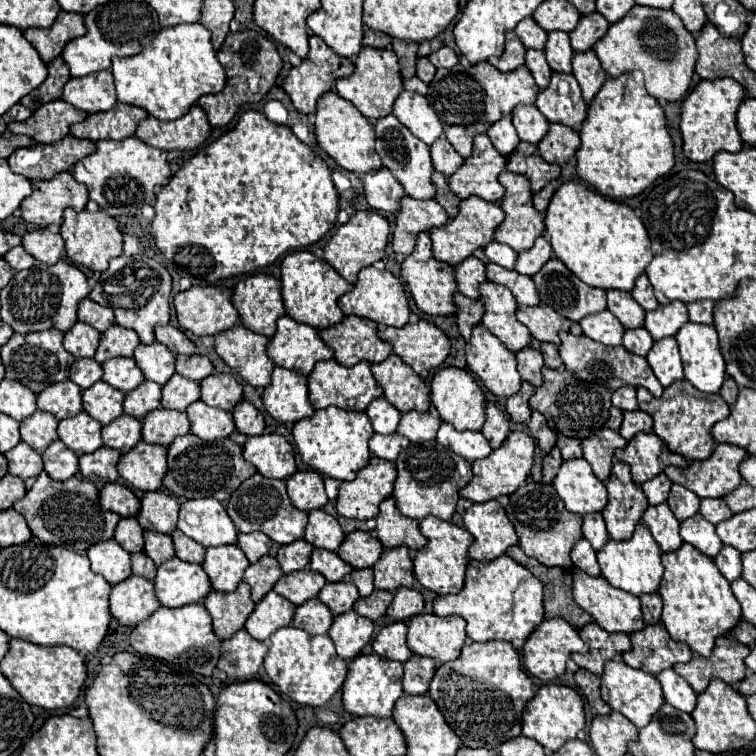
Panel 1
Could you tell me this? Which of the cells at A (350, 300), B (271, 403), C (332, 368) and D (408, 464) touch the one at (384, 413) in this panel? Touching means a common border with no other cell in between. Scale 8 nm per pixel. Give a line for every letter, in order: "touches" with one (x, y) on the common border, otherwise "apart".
A: apart
B: apart
C: touches (371, 402)
D: apart

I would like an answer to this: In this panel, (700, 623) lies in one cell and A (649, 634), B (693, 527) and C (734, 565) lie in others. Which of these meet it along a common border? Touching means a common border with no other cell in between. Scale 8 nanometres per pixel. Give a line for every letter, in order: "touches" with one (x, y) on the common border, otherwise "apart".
A: touches (676, 640)
B: touches (698, 550)
C: touches (720, 571)

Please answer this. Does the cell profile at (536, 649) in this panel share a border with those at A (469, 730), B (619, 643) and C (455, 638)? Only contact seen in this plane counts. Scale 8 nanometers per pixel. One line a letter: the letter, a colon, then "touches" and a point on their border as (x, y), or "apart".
A: touches (523, 666)
B: touches (584, 642)
C: apart

